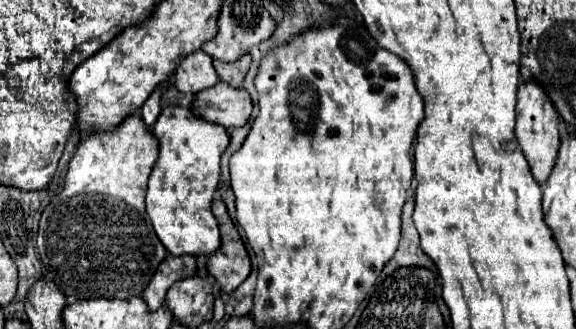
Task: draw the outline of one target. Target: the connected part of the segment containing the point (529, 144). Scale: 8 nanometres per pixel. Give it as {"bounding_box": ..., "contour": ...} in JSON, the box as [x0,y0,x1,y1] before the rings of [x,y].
{"bounding_box":[516,83,560,185],"contour":[[[522,83],[518,89],[518,105],[516,105],[516,139],[522,147],[522,153],[526,161],[530,163],[534,179],[542,185],[546,177],[552,173],[552,167],[556,163],[558,147],[560,147],[560,135],[558,135],[558,113],[548,99],[548,95],[534,83]]]}

